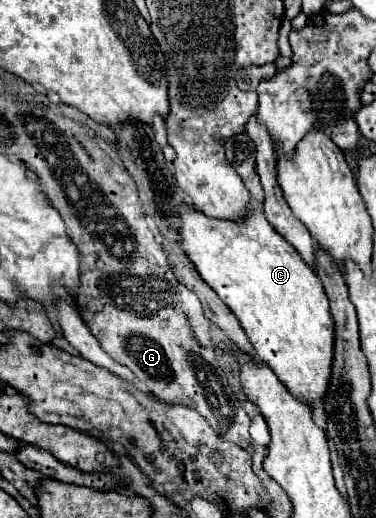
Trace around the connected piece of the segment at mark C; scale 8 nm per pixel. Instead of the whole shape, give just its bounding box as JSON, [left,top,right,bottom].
[181,206,335,404]

